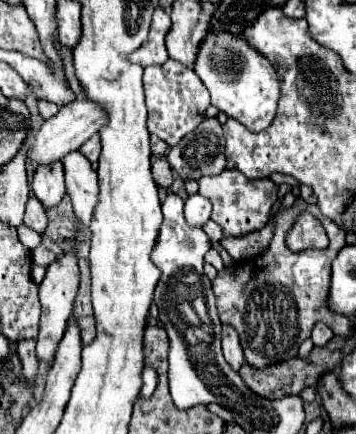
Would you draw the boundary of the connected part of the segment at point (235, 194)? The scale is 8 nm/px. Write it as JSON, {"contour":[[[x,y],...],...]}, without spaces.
{"contour":[[[225,169],[215,177],[201,177],[199,195],[207,197],[213,205],[211,219],[221,227],[223,237],[243,237],[249,231],[259,231],[265,227],[271,215],[271,207],[277,199],[277,185],[271,179],[251,181],[237,169]]]}

